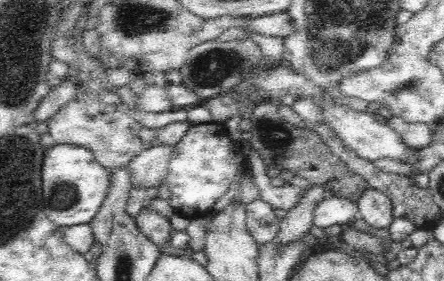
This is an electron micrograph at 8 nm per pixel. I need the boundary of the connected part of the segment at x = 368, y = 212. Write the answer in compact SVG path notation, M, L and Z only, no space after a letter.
M368 187L362 196L356 201L358 218L364 219L374 228L386 228L393 221L392 201L376 188Z

